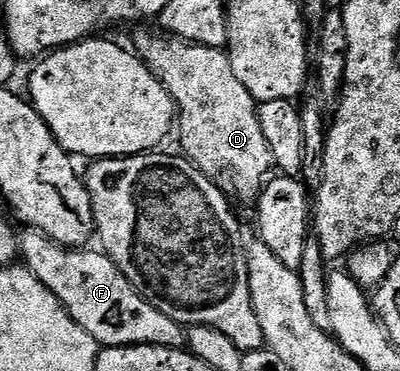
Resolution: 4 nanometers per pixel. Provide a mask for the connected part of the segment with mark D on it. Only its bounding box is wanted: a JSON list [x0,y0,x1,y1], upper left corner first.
[133,30,275,203]

